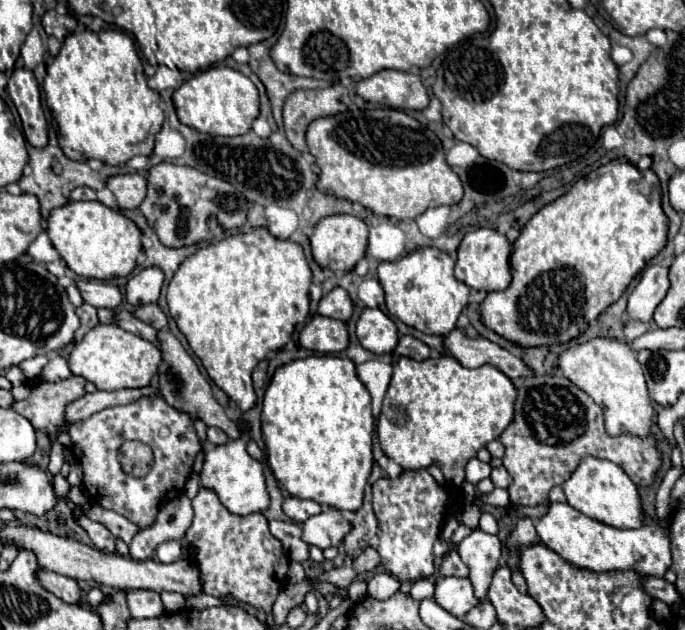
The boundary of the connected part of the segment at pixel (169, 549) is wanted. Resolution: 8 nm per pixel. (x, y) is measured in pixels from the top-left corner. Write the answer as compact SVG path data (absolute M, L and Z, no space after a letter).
M164 542L164 544L158 544L156 556L158 556L160 562L166 562L166 564L168 564L168 562L176 562L176 560L182 558L178 542Z

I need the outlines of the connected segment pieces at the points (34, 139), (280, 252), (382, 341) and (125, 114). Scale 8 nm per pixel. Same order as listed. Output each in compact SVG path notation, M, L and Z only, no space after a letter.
M14 69L8 80L7 93L18 110L26 140L36 148L44 148L48 144L47 122L33 72Z
M264 226L200 248L180 264L178 272L170 280L166 298L172 318L186 336L194 354L202 360L208 376L238 404L242 412L248 412L256 404L252 370L256 368L258 360L266 358L268 346L284 346L290 340L294 326L306 320L310 284L312 270L306 262L302 246L292 240L272 236Z
M364 308L358 324L356 324L356 334L360 344L374 352L374 354L386 354L392 352L398 344L398 330L396 324L378 308Z
M82 30L82 32L72 32L66 36L64 40L64 46L62 50L58 52L58 56L54 58L54 62L48 66L48 74L44 78L44 92L46 92L46 104L48 108L52 108L52 114L58 122L58 130L60 130L60 148L62 152L72 158L72 160L82 160L82 158L96 158L96 160L102 160L104 164L124 164L128 162L132 156L150 156L152 154L152 148L154 148L154 136L160 132L162 128L162 122L164 122L164 112L160 108L160 96L158 92L150 90L148 82L146 82L146 74L142 70L142 62L138 58L138 52L134 48L134 40L122 32L122 30L102 30L102 34L98 32L92 32L92 30Z

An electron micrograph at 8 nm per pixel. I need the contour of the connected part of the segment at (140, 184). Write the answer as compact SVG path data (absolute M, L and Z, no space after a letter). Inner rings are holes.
M140 174L110 176L106 186L116 196L120 208L138 208L146 196L146 178Z

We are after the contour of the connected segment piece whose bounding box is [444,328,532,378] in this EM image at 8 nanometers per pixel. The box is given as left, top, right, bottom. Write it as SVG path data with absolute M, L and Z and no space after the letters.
M454 328L446 338L444 338L444 348L446 352L456 358L464 368L478 368L484 364L490 364L504 372L508 378L524 378L532 376L528 366L514 358L510 352L504 348L496 346L494 342L478 336L478 338L468 338L462 334L458 328Z

